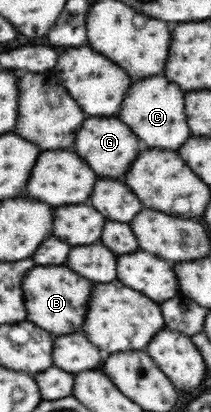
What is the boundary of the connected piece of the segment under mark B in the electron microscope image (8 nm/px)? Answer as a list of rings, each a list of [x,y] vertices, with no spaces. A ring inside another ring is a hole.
[[[48,265],[48,267],[34,267],[26,277],[22,279],[22,291],[24,291],[24,303],[28,309],[28,321],[34,321],[38,327],[56,333],[76,333],[82,329],[82,323],[86,319],[86,303],[90,297],[92,281],[86,281],[78,273],[70,271],[66,265]]]

